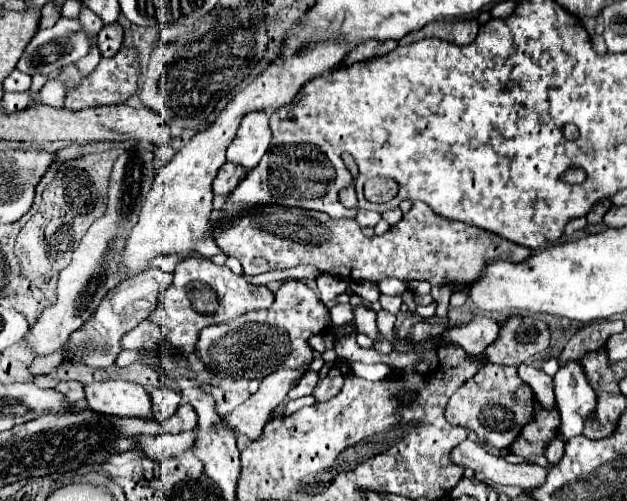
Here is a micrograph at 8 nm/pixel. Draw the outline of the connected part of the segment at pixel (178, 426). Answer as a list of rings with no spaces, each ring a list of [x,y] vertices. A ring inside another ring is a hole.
[[[181,403],[175,415],[167,419],[165,423],[155,423],[155,433],[183,433],[183,431],[193,431],[197,425],[197,415],[189,403]]]

